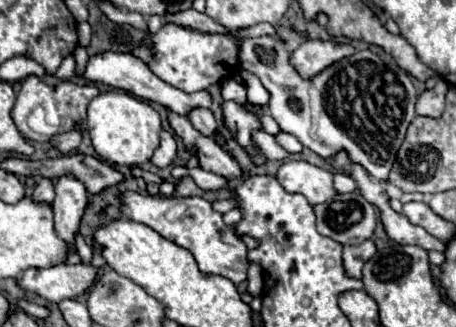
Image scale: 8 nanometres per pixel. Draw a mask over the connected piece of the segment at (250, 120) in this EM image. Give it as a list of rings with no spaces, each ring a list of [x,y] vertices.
[[[226,101],[222,103],[222,115],[224,115],[224,123],[226,127],[234,133],[234,139],[246,149],[246,153],[252,157],[254,163],[264,163],[266,159],[252,147],[250,137],[256,129],[260,129],[260,121],[258,115],[246,111],[242,105]]]

